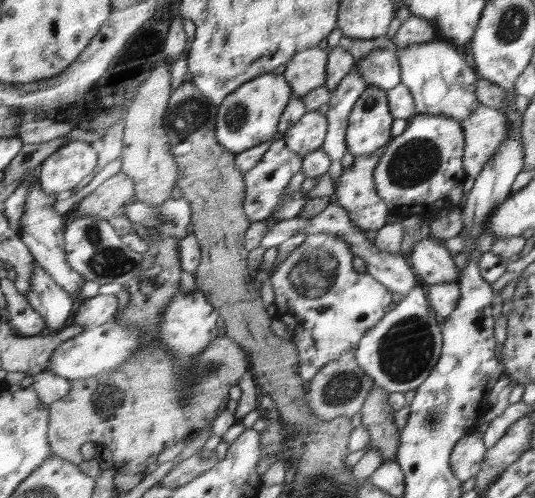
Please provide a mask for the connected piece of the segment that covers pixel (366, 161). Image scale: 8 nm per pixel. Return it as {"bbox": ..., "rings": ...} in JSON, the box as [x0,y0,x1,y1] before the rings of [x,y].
{"bbox":[323,149,389,230],"rings":[[[385,149],[373,151],[371,155],[361,155],[361,157],[354,157],[351,167],[345,168],[342,174],[334,182],[335,192],[328,198],[325,198],[323,203],[339,204],[348,211],[349,219],[357,226],[357,228],[364,230],[381,230],[387,219],[389,208],[385,202],[377,195],[375,184],[373,183],[373,171],[377,161],[381,159],[381,155],[385,153]]]}

